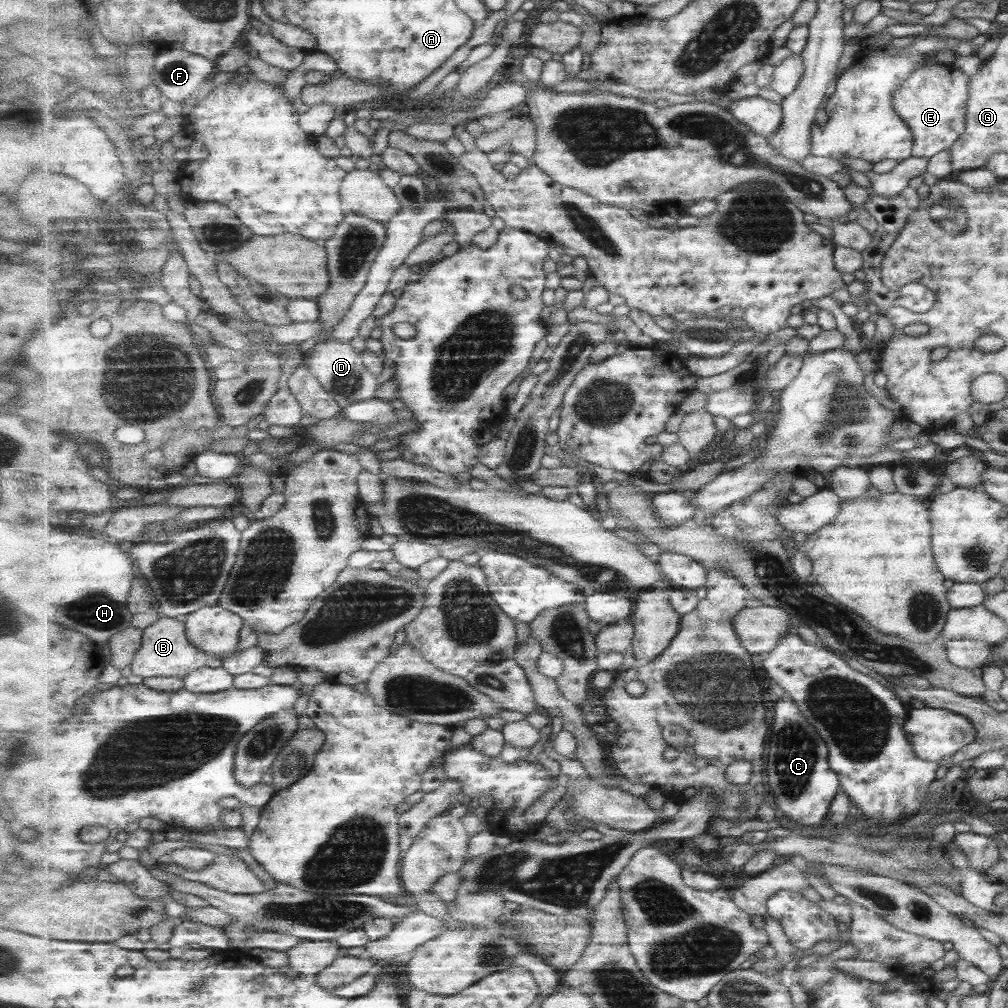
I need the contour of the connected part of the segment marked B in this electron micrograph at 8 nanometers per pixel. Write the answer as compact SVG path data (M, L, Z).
M159 617L152 625L143 629L143 640L130 664L133 680L157 677L185 678L198 668L209 664L211 657L203 649L191 644L186 633L185 622L175 618Z

